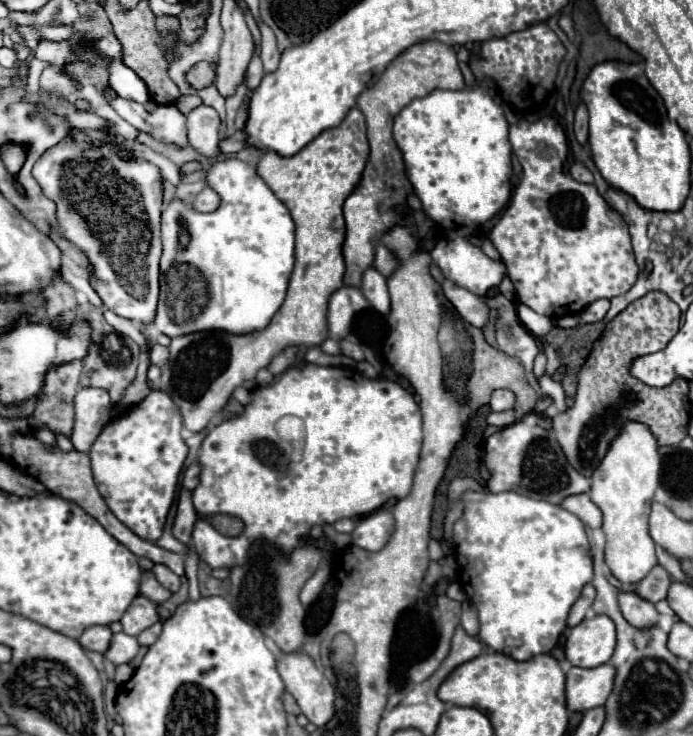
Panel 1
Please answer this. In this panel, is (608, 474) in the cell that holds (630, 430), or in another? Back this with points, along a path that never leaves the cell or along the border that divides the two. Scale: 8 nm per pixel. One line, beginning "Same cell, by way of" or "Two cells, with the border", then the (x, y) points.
Same cell, by way of (629, 443)

